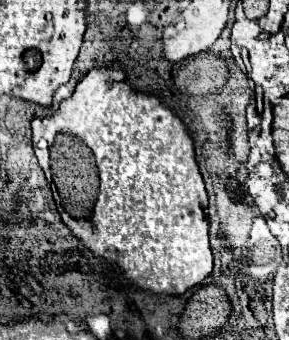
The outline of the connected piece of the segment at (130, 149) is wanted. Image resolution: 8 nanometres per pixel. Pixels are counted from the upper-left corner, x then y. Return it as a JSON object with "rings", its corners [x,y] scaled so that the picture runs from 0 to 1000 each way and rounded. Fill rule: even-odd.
{"rings":[[[388,185],[388,191],[360,191],[360,197],[325,197],[325,203],[311,203],[311,209],[270,238],[256,274],[208,303],[208,315],[201,315],[201,326],[194,326],[187,338],[173,338],[173,344],[118,344],[118,350],[111,350],[111,415],[118,415],[118,444],[125,444],[125,462],[131,462],[131,479],[138,479],[138,491],[145,491],[152,509],[159,509],[159,526],[166,526],[166,538],[173,538],[183,582],[221,656],[249,674],[249,685],[256,685],[270,703],[284,703],[284,709],[318,732],[325,750],[394,762],[457,832],[471,832],[478,844],[512,850],[512,856],[526,856],[526,862],[630,868],[630,862],[644,862],[657,844],[699,832],[699,826],[734,803],[734,738],[727,738],[727,715],[720,715],[720,656],[727,656],[727,650],[720,650],[720,568],[713,568],[713,556],[706,556],[706,532],[699,532],[699,515],[692,515],[692,497],[685,497],[685,479],[678,479],[671,415],[664,415],[644,368],[630,362],[630,350],[623,350],[581,309],[567,309],[547,285],[533,285],[533,279],[519,279],[519,274],[484,274],[484,268],[471,268],[471,262],[436,238],[429,191]],[[215,385],[249,385],[249,397],[277,403],[277,409],[325,444],[325,462],[332,462],[332,485],[339,485],[339,509],[346,509],[346,568],[339,568],[339,585],[332,585],[325,615],[318,615],[318,626],[311,626],[304,644],[242,638],[211,600],[197,550],[180,529],[180,509],[173,509],[173,432],[187,426],[194,397],[215,391]]]}

